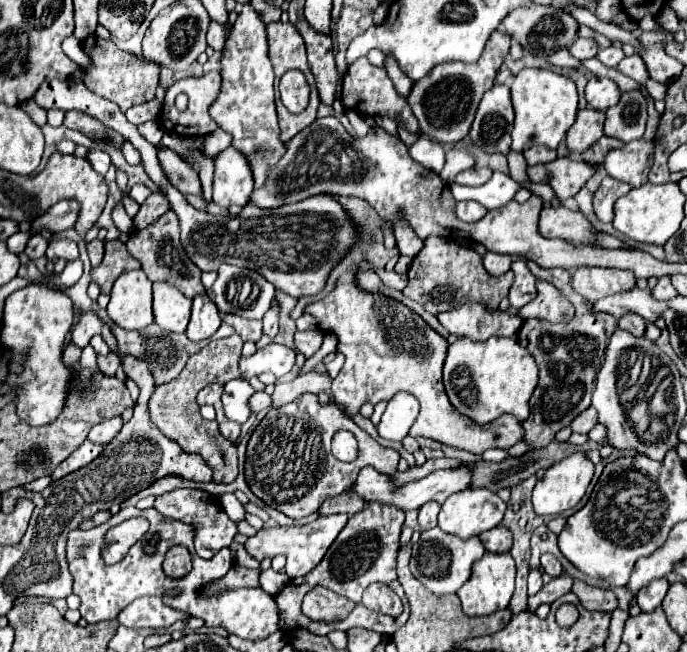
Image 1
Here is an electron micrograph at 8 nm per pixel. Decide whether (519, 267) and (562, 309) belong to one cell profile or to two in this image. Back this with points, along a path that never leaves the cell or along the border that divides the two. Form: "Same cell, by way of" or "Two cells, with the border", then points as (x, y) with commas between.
Two cells, with the border (517, 311), (532, 302), (537, 296), (535, 287), (537, 279)

